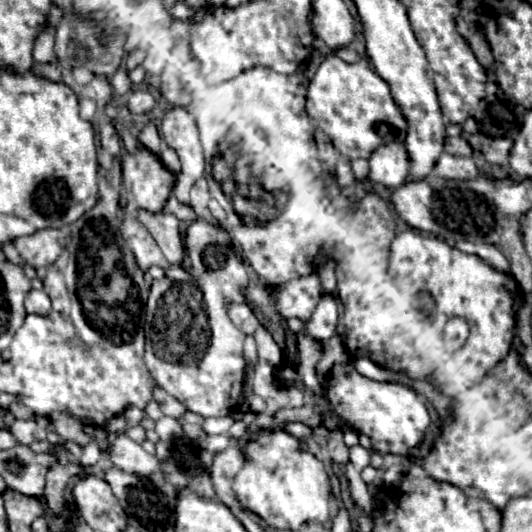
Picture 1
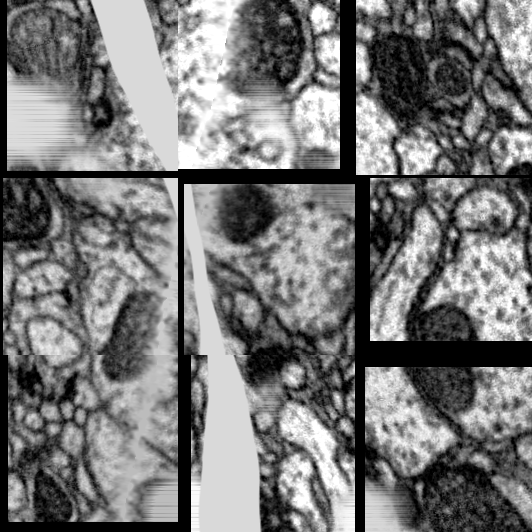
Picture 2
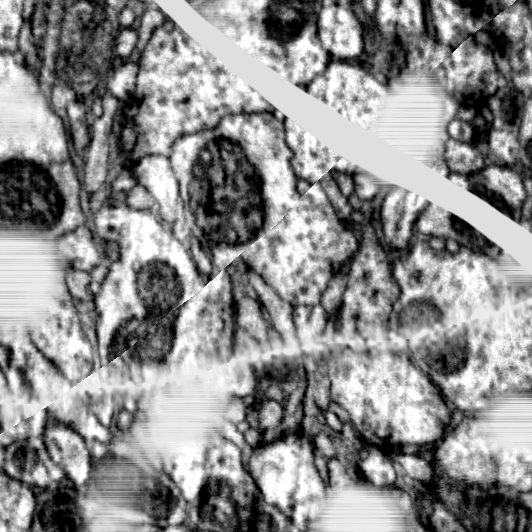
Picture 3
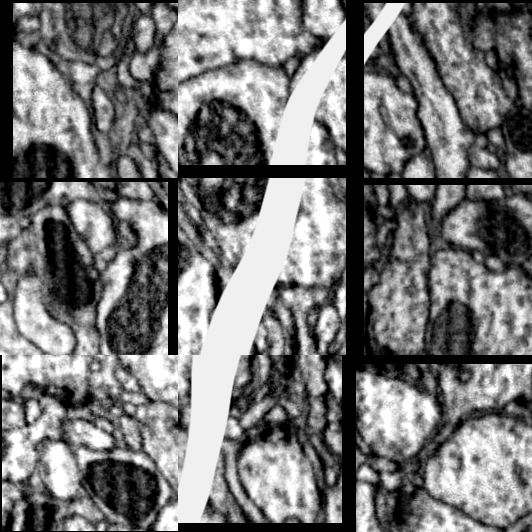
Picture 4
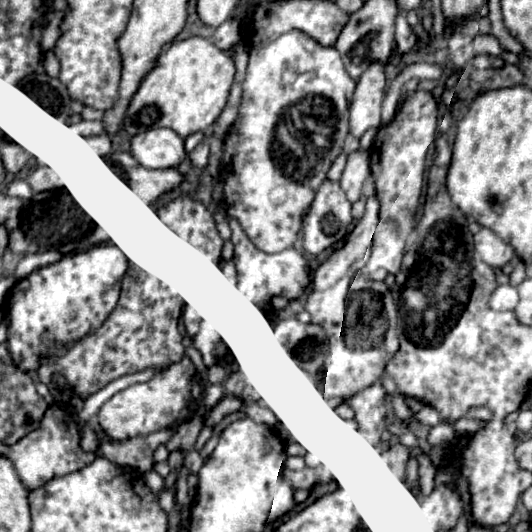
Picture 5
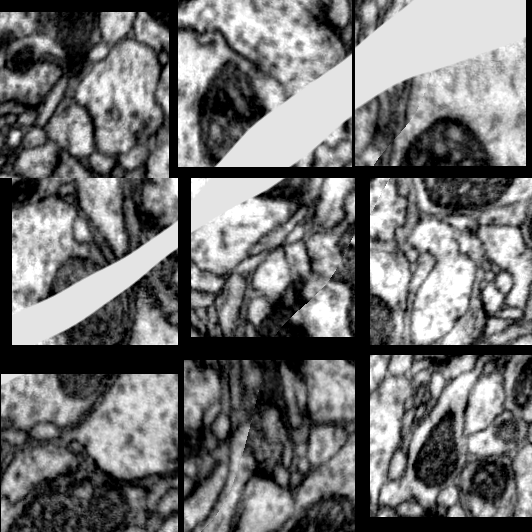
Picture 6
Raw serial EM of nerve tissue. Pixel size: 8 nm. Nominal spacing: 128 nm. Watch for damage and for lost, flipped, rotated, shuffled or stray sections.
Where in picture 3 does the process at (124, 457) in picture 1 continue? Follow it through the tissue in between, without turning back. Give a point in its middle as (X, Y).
(71, 408)

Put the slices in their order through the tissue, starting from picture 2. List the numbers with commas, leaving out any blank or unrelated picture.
2, 6, 3, 4, 1, 5

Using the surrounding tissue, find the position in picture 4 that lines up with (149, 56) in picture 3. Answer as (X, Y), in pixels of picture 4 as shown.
(169, 35)

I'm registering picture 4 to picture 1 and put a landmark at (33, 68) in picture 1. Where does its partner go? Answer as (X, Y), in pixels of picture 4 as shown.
(24, 59)

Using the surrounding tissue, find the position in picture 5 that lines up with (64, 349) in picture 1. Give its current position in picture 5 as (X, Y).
(485, 339)

